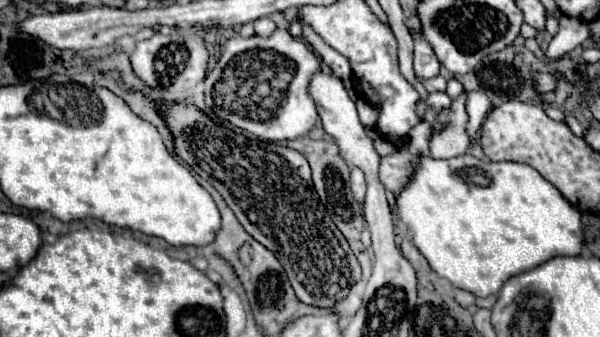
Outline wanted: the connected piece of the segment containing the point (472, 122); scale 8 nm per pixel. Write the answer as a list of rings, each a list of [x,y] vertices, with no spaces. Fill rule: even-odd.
[[[466,91],[466,113],[468,113],[466,129],[468,129],[470,143],[476,143],[482,121],[490,109],[492,109],[492,103],[488,101],[484,91]]]

